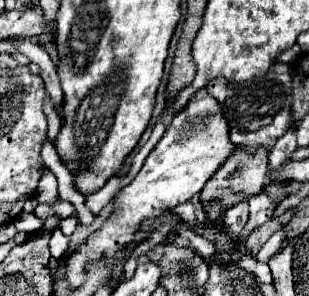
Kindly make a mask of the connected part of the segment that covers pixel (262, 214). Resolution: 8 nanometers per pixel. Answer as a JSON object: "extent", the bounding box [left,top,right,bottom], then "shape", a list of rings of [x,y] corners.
{"extent":[242,186,276,240],"shape":[[[264,186],[264,192],[260,192],[260,196],[250,196],[248,204],[250,204],[250,220],[242,232],[242,240],[248,238],[250,230],[254,230],[260,224],[264,224],[266,220],[270,220],[270,216],[274,214],[274,208],[276,208],[276,204],[272,204],[272,200],[268,200],[266,186]]]}

